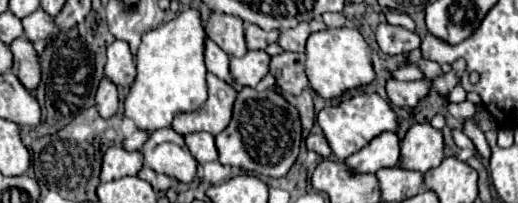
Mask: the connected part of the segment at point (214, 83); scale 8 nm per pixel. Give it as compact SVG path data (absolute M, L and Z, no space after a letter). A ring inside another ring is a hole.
M208 74L206 80L208 80L208 100L198 110L180 112L172 120L172 128L182 136L200 130L216 136L228 126L232 118L232 106L238 92L224 80L216 78L214 74Z

